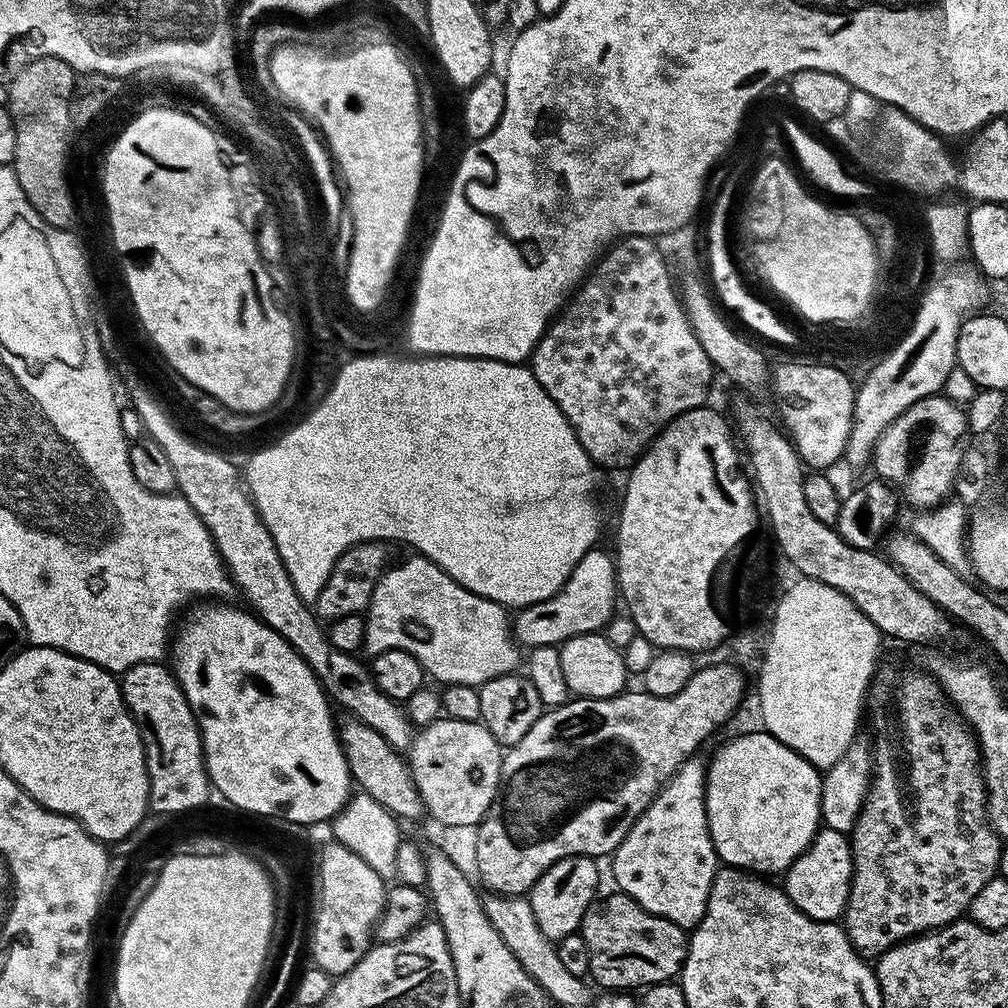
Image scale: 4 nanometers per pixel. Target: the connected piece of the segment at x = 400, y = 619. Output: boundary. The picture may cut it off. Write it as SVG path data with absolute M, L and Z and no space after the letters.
M419 554L411 555L401 564L393 563L385 567L379 580L376 581L372 597L368 600L363 651L368 652L369 657L374 657L386 650L401 648L414 654L414 658L418 658L425 673L431 679L433 676L434 679L441 680L441 685L472 684L474 680L472 678L472 640L484 640L480 648L488 657L480 664L481 677L491 678L497 674L511 673L518 645L513 639L510 616L504 605L466 590L458 582L454 582L450 574L442 571L433 560L428 560Z

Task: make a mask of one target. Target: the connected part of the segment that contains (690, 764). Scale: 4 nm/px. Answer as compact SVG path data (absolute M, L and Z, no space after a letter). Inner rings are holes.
M690 758L683 766L676 769L676 773L652 799L645 812L637 820L633 820L626 838L610 856L612 872L620 883L619 891L623 895L632 897L637 904L641 904L654 916L674 917L675 923L681 926L695 926L700 923L700 918L704 914L704 905L708 902L708 891L718 871L718 857L712 845L712 836L708 832L708 807L704 801L706 764L705 761L696 759ZM668 876L672 876L672 888L680 892L681 901L672 901L672 896L668 893Z

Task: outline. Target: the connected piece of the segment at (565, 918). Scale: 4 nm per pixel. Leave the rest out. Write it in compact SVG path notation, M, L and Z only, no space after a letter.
M567 856L552 863L536 880L528 893L528 899L536 925L548 940L560 942L579 929L585 912L596 898L594 896L600 882L597 864L590 856Z

